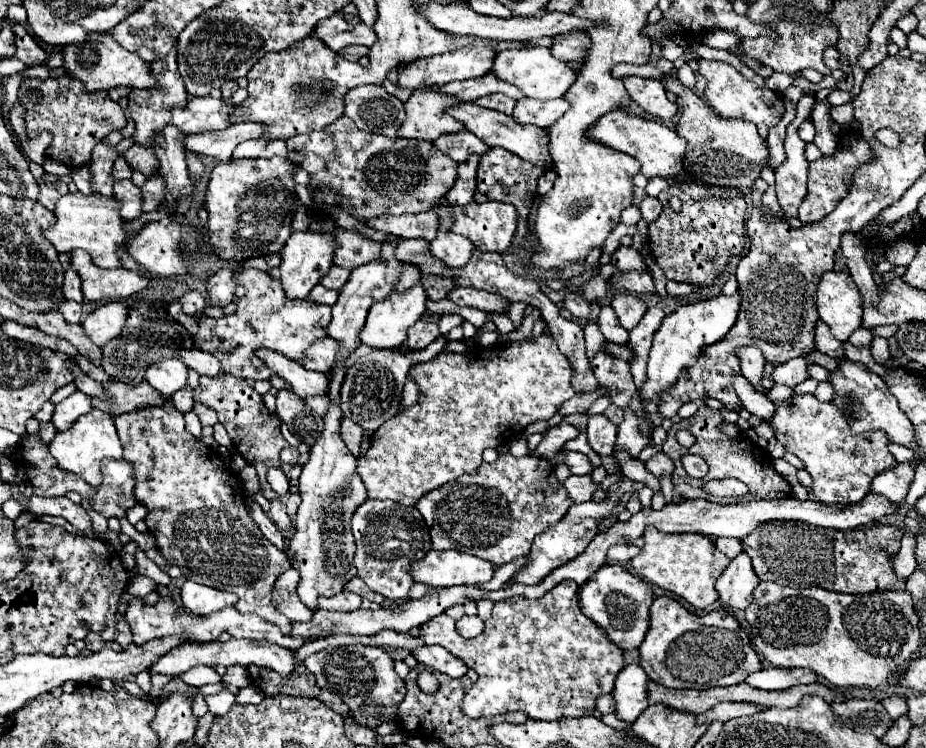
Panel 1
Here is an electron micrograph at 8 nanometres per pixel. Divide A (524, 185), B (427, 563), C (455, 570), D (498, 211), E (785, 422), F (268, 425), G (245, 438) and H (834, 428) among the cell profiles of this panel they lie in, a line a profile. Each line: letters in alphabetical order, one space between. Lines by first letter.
A
B C
D
E H
F G

